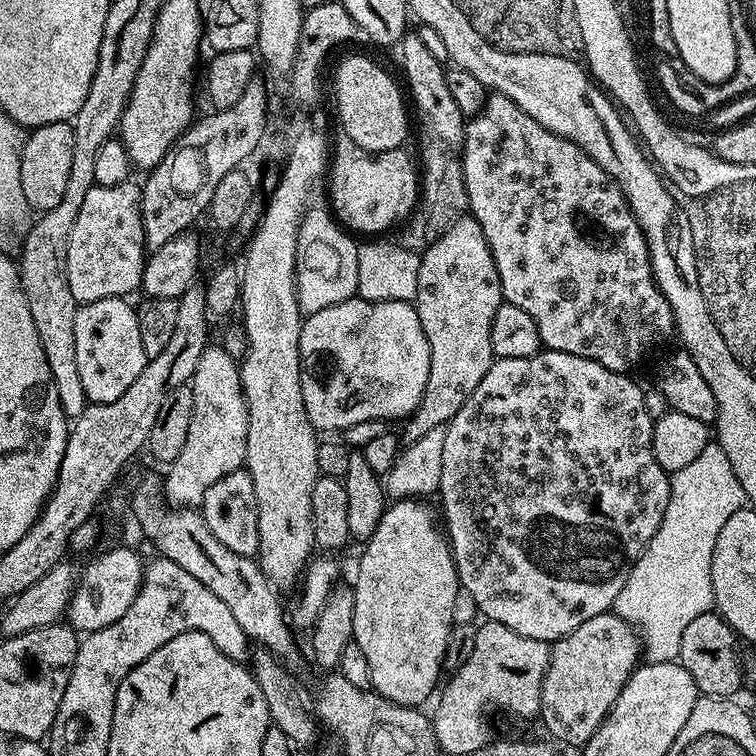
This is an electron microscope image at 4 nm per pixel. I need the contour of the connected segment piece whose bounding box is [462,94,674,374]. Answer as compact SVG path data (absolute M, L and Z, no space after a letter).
M492 94L485 99L484 108L478 116L471 117L464 125L464 142L462 145L462 163L464 171L465 190L468 195L467 211L473 220L477 220L482 226L482 234L486 234L486 242L490 246L490 254L494 258L494 266L498 270L498 278L502 286L502 294L507 303L518 306L518 310L526 310L534 322L534 326L540 335L540 343L545 349L554 352L565 352L582 358L590 358L606 370L631 373L632 367L651 350L655 344L660 344L674 332L674 321L670 302L662 294L662 290L656 285L656 279L652 273L652 259L648 253L648 240L644 237L644 231L640 229L640 223L636 215L628 206L628 199L616 181L610 179L573 140L562 138L546 126L534 122L526 110L519 108L510 98L499 94Z

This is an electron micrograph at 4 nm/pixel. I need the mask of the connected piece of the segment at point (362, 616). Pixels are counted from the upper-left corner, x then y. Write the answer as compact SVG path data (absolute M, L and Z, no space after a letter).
M420 498L411 500L398 500L389 503L385 507L382 518L374 530L374 534L363 545L364 553L360 556L360 565L356 568L356 584L354 583L354 634L352 639L358 646L362 646L362 654L366 654L366 666L370 666L371 691L377 692L382 698L386 698L395 704L401 704L407 708L415 708L423 705L423 700L437 691L441 683L440 671L445 671L445 656L447 654L447 642L451 638L454 625L452 615L456 612L456 595L461 595L462 589L460 579L456 573L456 563L452 557L451 547L446 539L445 533L436 529L436 520L432 512L427 508L425 501Z

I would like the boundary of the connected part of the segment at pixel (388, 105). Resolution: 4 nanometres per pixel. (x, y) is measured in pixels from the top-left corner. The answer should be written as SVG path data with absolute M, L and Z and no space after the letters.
M346 57L336 68L336 112L344 127L341 128L343 135L358 142L358 146L367 152L385 152L405 147L409 105L402 88L401 92L395 78L370 57Z

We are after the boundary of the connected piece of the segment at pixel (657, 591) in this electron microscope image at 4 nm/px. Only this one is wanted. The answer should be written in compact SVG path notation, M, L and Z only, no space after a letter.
M709 442L694 462L671 473L670 502L666 514L662 514L662 526L642 550L614 605L616 615L640 633L642 656L647 663L679 661L686 626L698 614L713 611L714 546L722 526L726 526L726 518L745 504L742 482L738 482L720 444Z

